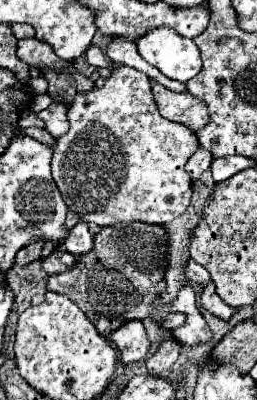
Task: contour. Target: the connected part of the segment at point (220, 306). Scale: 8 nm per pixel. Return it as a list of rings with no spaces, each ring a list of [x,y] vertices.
[[[209,284],[203,288],[203,294],[201,294],[201,306],[205,306],[209,312],[213,312],[215,316],[223,318],[223,320],[229,320],[231,314],[233,314],[233,308],[227,306],[217,294],[215,294],[215,286]]]

